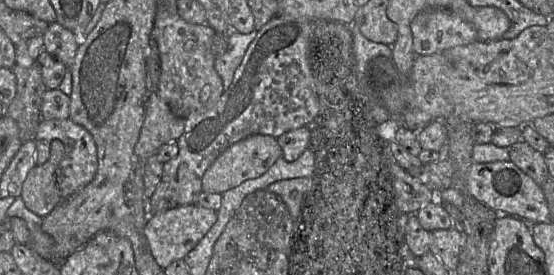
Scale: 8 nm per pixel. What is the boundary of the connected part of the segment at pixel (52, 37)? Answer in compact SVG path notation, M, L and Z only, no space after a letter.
M58 22L50 23L43 35L44 49L71 69L79 47L77 35Z

